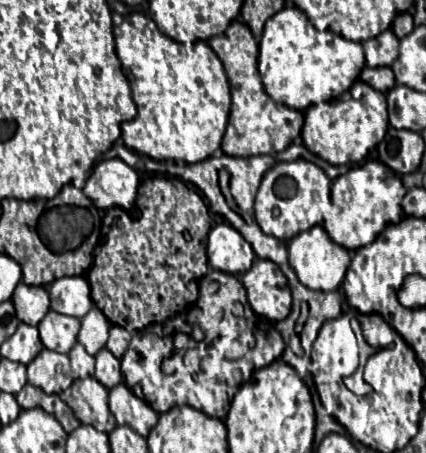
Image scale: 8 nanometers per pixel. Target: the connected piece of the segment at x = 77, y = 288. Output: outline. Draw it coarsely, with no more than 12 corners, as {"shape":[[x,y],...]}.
{"shape":[[85,276],[49,284],[51,310],[83,318],[91,308]]}

